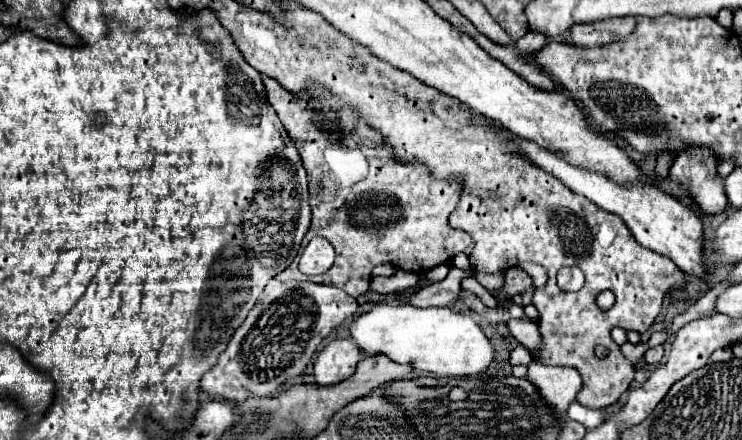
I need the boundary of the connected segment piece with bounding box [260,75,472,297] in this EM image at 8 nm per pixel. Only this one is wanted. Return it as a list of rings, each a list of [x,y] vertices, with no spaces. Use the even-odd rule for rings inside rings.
[[[260,75],[266,87],[266,97],[274,111],[278,113],[290,141],[296,145],[304,169],[308,173],[308,191],[310,191],[310,209],[312,225],[306,235],[306,243],[312,237],[324,237],[336,249],[336,261],[324,275],[308,277],[298,271],[296,261],[292,267],[278,275],[280,281],[314,281],[322,285],[332,285],[344,289],[352,297],[360,297],[368,291],[370,273],[376,265],[392,263],[404,271],[428,271],[436,265],[450,263],[454,255],[466,251],[472,243],[470,235],[462,229],[454,229],[448,223],[450,213],[460,201],[462,179],[436,179],[420,163],[400,163],[390,145],[384,143],[384,137],[374,131],[346,101],[340,101],[322,85],[310,85],[302,93],[286,91],[276,79]],[[318,119],[328,119],[324,129],[316,127]]]

